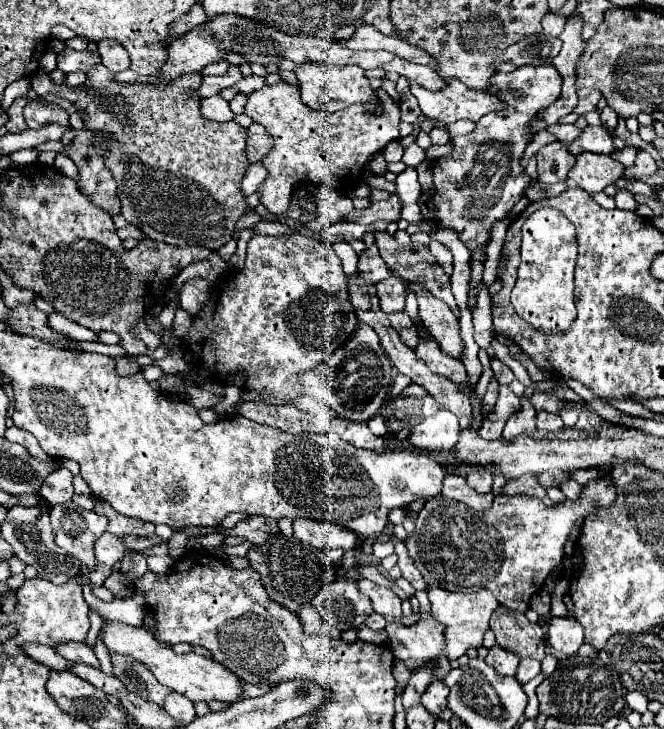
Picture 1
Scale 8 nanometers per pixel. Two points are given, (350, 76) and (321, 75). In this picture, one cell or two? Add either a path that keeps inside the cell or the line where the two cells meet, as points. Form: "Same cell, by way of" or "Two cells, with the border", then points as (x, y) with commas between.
Same cell, by way of (334, 77)

